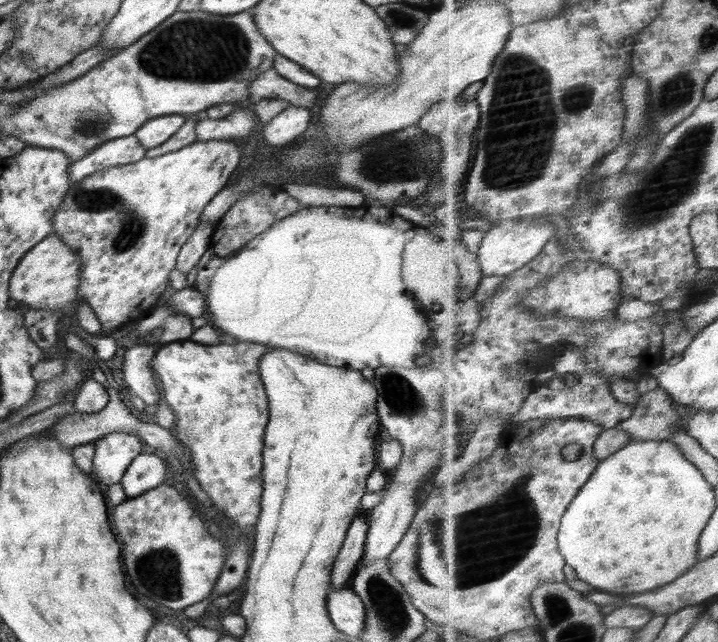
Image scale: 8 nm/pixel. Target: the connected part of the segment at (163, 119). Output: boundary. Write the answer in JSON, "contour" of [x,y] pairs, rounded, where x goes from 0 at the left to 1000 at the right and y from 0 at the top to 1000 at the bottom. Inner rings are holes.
{"contour":[[[248,178],[209,184],[201,195],[189,201],[185,212],[203,234],[214,232],[238,215],[258,190],[259,181]]]}

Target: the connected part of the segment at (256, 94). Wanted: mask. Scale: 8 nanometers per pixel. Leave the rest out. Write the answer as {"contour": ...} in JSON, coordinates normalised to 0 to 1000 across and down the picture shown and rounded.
{"contour":[[[379,104],[359,114],[357,123],[345,129],[345,146],[354,162],[362,154],[393,154],[407,165],[430,170],[442,164],[443,145],[442,139],[423,137],[398,125]]]}

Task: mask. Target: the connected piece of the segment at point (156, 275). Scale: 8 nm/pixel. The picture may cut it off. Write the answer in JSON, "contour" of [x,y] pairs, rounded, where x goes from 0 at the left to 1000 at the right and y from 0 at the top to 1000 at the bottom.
{"contour":[[[276,218],[251,235],[217,246],[201,245],[178,257],[153,259],[97,287],[72,338],[74,364],[111,399],[106,461],[131,483],[142,505],[142,520],[192,500],[217,477],[237,442],[235,428],[245,421],[253,382],[273,358],[286,322],[316,288],[333,254],[334,240],[323,218]]]}

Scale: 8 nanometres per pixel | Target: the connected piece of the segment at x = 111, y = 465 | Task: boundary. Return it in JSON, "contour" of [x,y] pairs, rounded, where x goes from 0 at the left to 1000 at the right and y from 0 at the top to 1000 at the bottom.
{"contour":[[[159,671],[134,684],[127,741],[150,757],[167,752],[177,726],[201,701],[189,678]]]}

